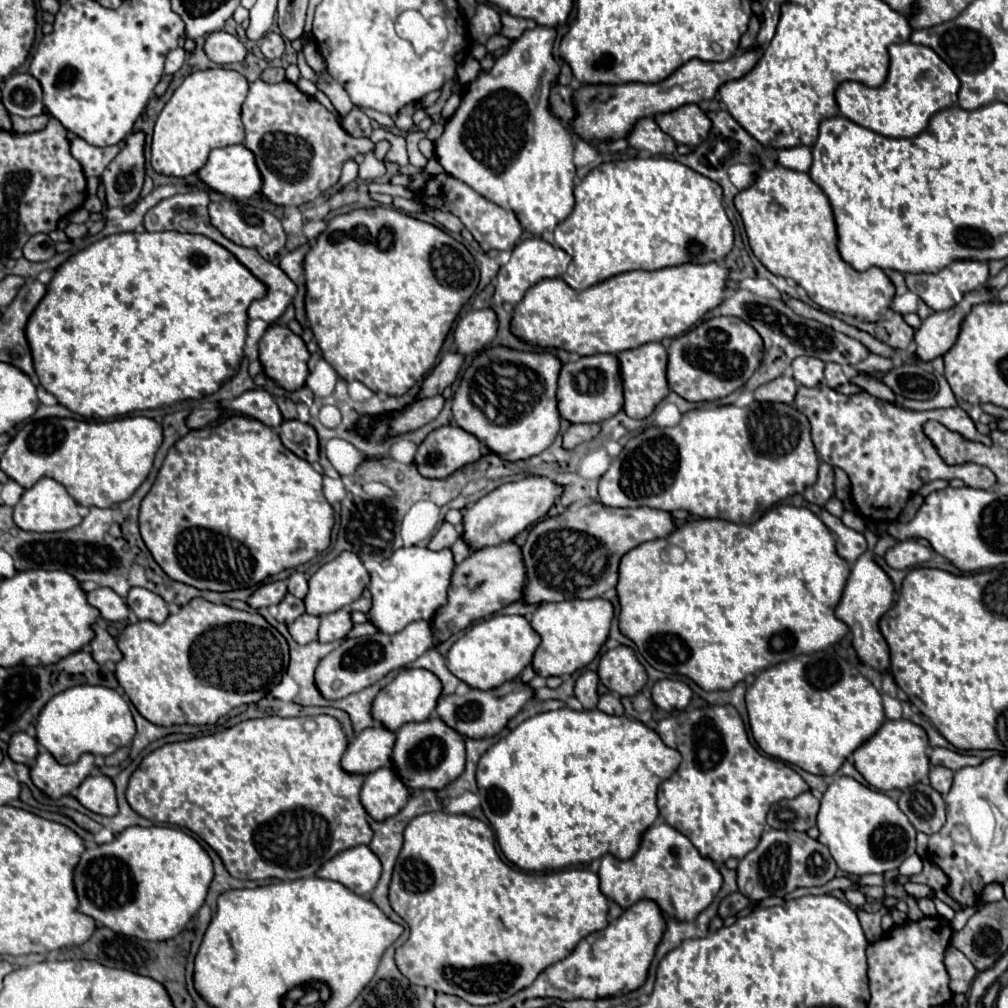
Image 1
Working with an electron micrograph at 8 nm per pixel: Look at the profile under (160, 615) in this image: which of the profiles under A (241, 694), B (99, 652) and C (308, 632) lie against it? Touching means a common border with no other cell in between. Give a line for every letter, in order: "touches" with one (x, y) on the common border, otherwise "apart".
A: touches (155, 622)
B: apart
C: apart

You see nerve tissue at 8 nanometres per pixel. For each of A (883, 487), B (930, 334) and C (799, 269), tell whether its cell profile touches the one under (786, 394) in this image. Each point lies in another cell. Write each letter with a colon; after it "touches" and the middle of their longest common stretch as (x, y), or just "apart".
A: touches (794, 394)
B: apart
C: apart

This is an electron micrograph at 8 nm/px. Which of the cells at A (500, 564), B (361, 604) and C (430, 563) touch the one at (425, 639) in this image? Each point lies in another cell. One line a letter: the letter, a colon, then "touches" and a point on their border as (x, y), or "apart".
A: touches (432, 632)
B: apart
C: touches (403, 627)

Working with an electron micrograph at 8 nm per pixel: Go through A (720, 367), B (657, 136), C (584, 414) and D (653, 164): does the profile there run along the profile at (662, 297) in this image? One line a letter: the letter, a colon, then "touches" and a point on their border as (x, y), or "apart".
A: touches (686, 330)
B: apart
C: touches (596, 354)
D: touches (637, 269)

